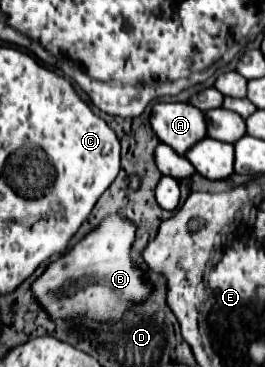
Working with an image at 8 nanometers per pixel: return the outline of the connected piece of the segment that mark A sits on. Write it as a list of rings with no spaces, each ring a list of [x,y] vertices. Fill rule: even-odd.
[[[156,103],[152,107],[150,123],[158,139],[170,145],[178,155],[206,137],[206,119],[190,103]]]

